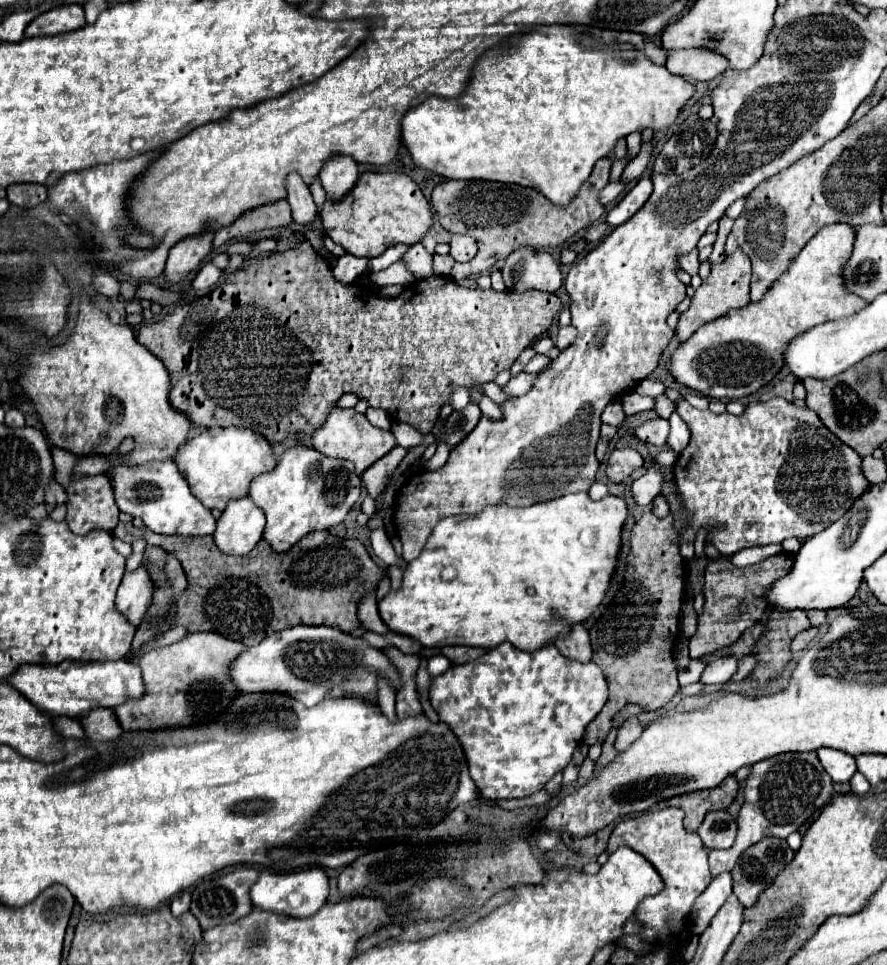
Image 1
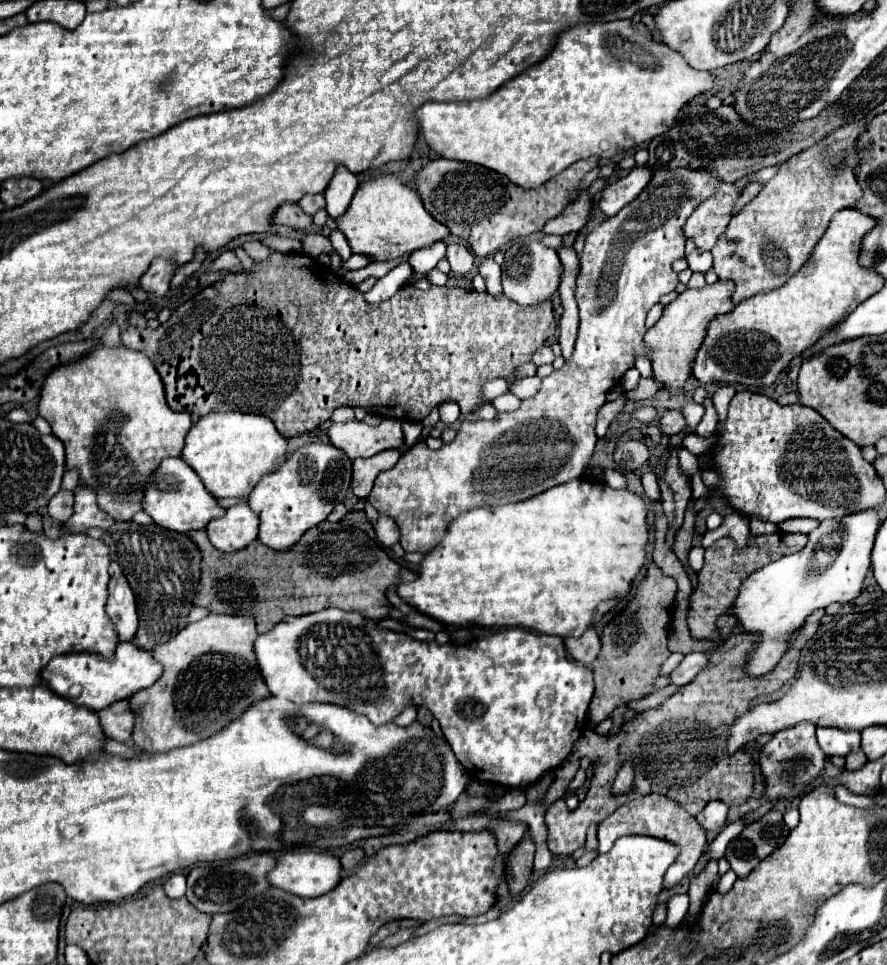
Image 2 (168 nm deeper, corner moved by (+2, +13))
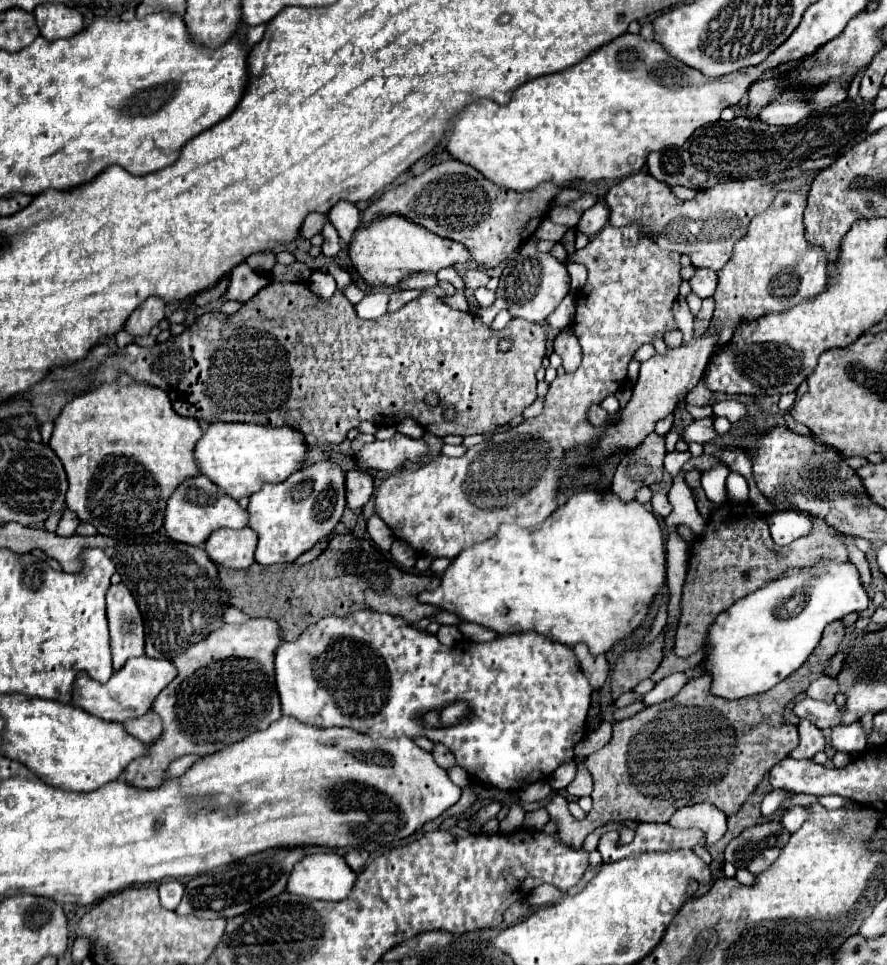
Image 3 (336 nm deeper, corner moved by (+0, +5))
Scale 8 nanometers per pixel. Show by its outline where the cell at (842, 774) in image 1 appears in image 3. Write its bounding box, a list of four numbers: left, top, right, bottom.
[829,722,867,754]

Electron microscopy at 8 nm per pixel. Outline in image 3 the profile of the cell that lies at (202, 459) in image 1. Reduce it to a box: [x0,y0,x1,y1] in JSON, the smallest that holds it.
[195,424,305,500]

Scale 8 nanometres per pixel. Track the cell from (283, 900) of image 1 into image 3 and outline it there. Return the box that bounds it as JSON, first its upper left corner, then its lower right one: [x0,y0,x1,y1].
[287,854,357,900]

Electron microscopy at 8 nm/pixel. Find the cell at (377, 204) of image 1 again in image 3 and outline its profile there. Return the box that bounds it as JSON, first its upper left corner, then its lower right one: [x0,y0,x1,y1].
[349,214,471,286]

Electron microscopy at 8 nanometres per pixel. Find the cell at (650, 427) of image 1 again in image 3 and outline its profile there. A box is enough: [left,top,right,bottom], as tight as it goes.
[681,418,717,444]

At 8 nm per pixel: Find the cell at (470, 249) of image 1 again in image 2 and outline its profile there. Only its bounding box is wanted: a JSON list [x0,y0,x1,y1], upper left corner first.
[447,242,475,276]

